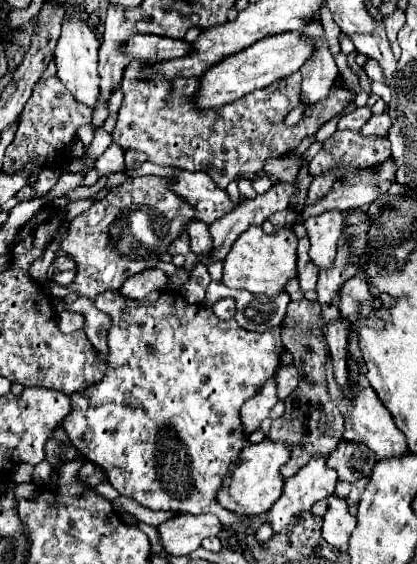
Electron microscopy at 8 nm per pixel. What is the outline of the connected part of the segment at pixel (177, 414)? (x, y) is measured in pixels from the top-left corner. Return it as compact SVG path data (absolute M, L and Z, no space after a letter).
M169 290L153 292L153 294L149 294L141 300L125 298L121 292L103 292L103 296L99 296L99 300L95 300L95 306L101 312L111 316L111 328L109 328L109 334L107 334L107 342L109 342L107 370L105 370L105 374L99 382L85 388L83 392L77 392L77 394L71 396L71 412L63 420L63 428L69 434L75 448L79 450L79 454L83 454L85 460L89 460L89 462L97 464L99 468L103 468L107 480L111 482L111 486L119 494L133 498L141 506L147 506L151 510L173 510L177 514L205 514L209 510L211 514L215 514L219 518L219 522L223 526L243 522L245 518L235 516L233 512L227 512L227 510L223 510L221 504L217 504L215 492L219 490L219 484L223 482L223 476L227 474L231 462L235 462L239 452L249 444L243 436L239 410L251 396L255 396L255 392L259 392L259 388L275 374L275 370L279 366L279 354L283 350L283 344L279 340L279 326L269 328L261 334L259 332L247 332L247 330L235 326L235 320L219 320L211 312L209 306L205 306L205 304L187 304L185 298L179 292L171 294Z

